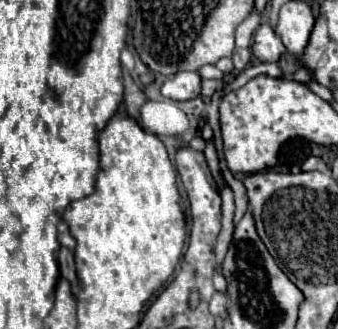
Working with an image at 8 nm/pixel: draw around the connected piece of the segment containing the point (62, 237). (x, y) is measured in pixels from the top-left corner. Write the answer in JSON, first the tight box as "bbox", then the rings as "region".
{"bbox":[57,220,75,250],"region":[[[61,220],[61,222],[59,222],[59,228],[57,228],[57,230],[59,230],[59,234],[57,234],[59,242],[61,242],[63,246],[67,246],[67,248],[71,248],[71,250],[73,250],[73,248],[75,248],[75,240],[73,240],[73,236],[69,234],[69,226],[67,226],[67,224]]]}

